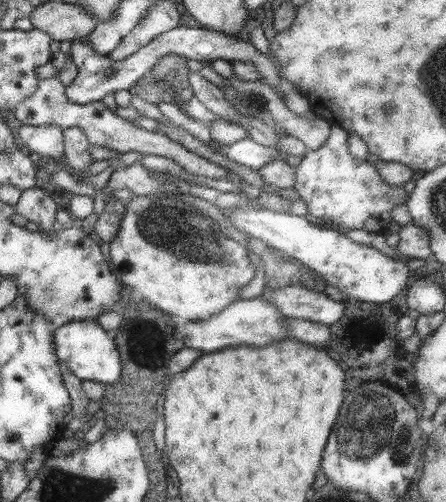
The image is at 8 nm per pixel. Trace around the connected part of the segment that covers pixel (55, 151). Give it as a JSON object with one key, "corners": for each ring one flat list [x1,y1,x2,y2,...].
{"corners":[[55,124,43,126,22,125,17,132,21,140,22,149,33,155,51,157,53,159,61,157,64,152,64,139,62,129]]}

